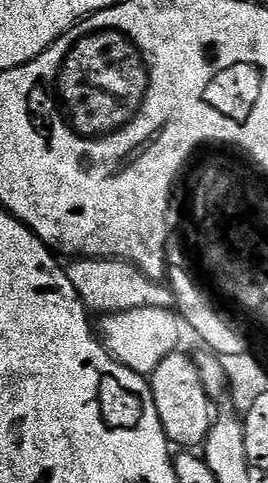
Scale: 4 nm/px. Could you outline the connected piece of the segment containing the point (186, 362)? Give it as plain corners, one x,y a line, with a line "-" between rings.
184,350
172,352
162,362
158,362
158,370
154,370
150,377
154,406
158,406
158,418
173,445
181,444
184,450
196,450
208,437
214,419
213,401
208,399
206,390
202,386
202,378
196,366
196,361

